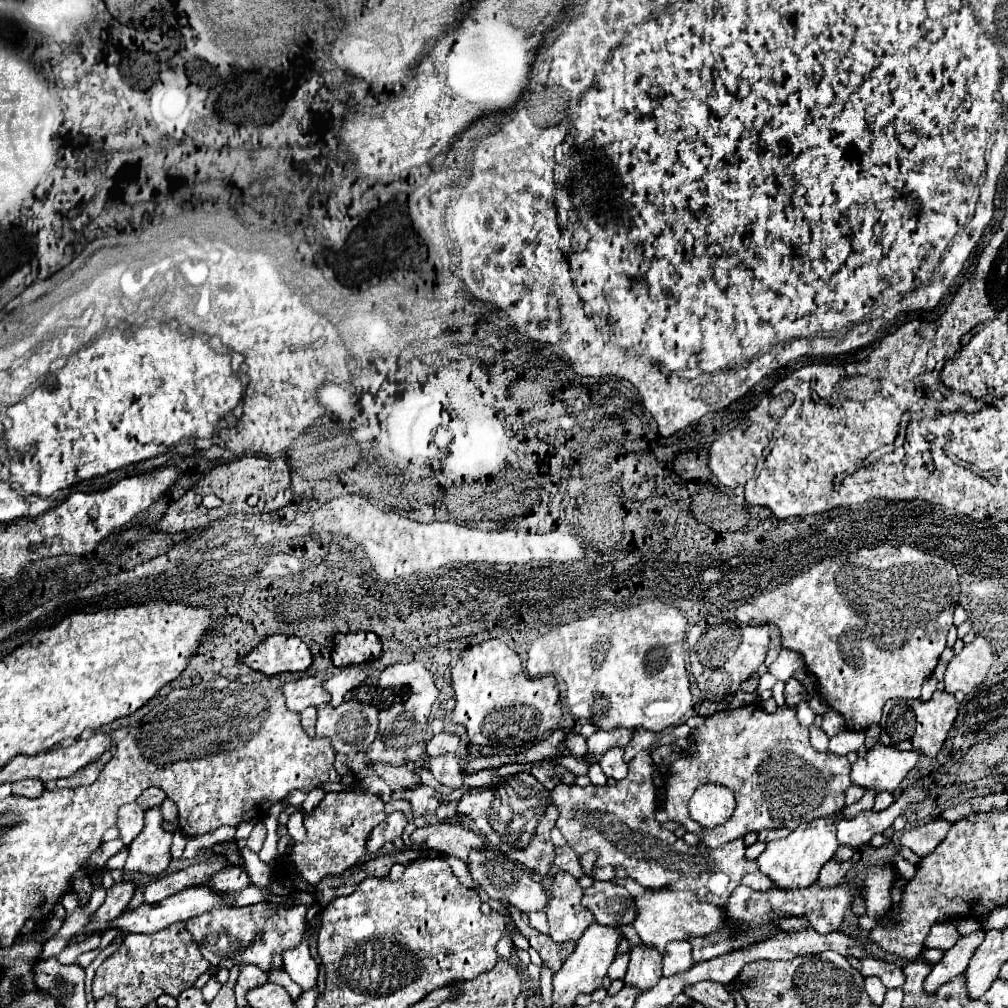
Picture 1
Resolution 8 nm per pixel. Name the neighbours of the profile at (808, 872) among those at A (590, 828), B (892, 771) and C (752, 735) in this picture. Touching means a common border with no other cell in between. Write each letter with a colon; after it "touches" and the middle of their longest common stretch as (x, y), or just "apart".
A: touches (764, 873)
B: apart
C: touches (813, 819)

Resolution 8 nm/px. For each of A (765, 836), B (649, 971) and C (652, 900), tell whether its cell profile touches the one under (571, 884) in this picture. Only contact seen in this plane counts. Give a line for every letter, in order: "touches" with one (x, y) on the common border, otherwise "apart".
A: apart
B: apart
C: apart

